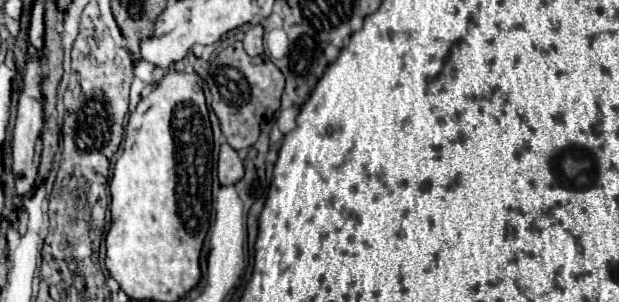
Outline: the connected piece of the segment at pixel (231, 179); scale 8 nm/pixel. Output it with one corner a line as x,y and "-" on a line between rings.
223,143
221,153
219,153
219,183
235,185
243,177
243,173
245,171
243,171
241,157
229,143

